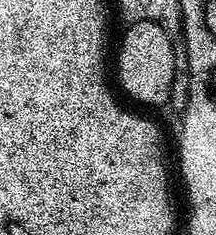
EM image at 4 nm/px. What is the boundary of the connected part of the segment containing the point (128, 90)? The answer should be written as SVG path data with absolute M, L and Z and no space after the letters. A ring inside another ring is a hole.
M136 20L126 25L119 40L119 53L113 60L113 72L119 75L119 84L131 100L139 104L164 104L171 99L171 87L177 75L175 69L176 45L165 34L157 20Z

